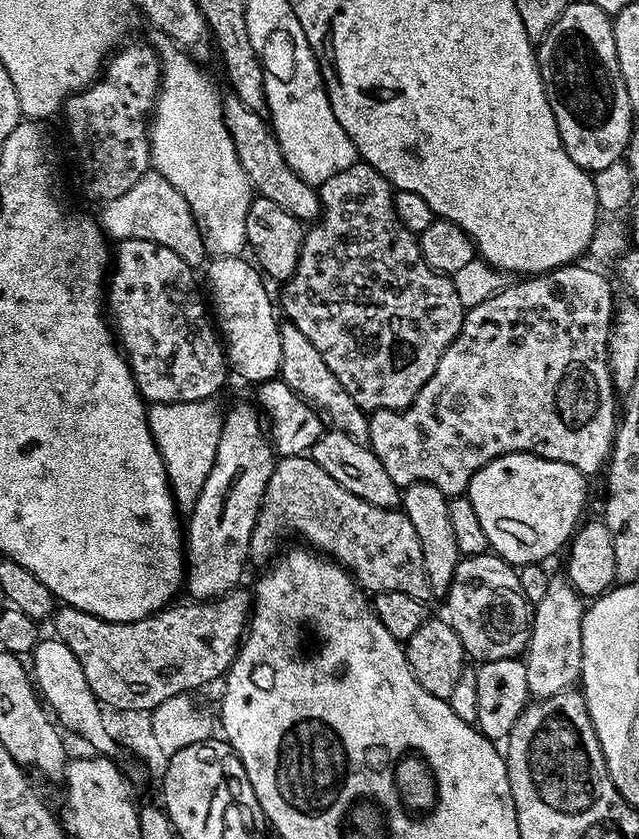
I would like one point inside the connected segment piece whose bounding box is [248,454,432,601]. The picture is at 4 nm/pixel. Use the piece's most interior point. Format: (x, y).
(378, 546)

